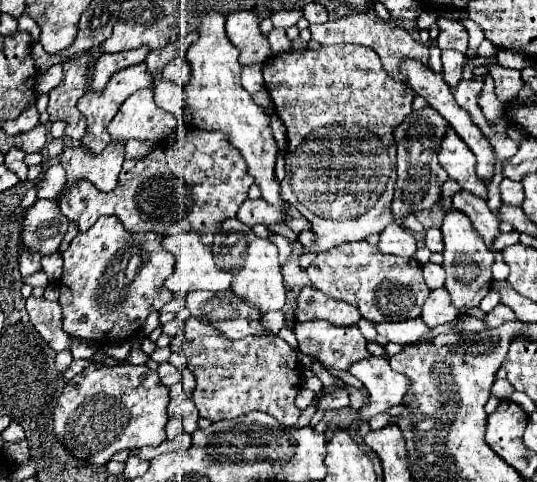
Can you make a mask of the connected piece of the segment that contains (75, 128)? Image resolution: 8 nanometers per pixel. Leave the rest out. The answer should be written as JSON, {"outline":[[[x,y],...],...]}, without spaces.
{"outline":[[[90,52],[69,59],[64,63],[62,82],[50,92],[48,102],[50,122],[56,120],[66,122],[66,136],[74,140],[80,140],[86,134],[86,120],[78,112],[76,102],[90,88],[90,74],[94,62],[96,58]]]}

